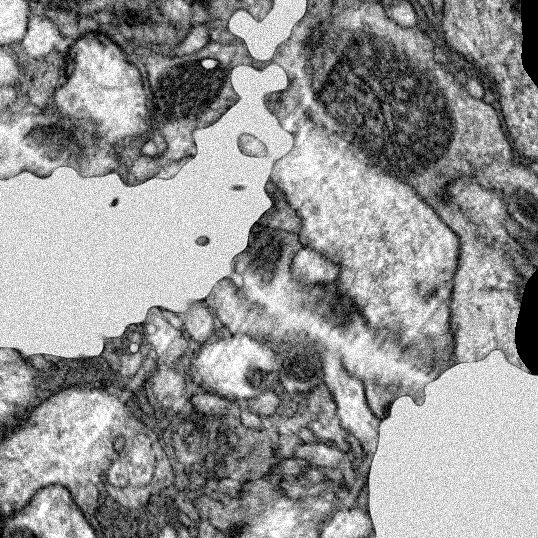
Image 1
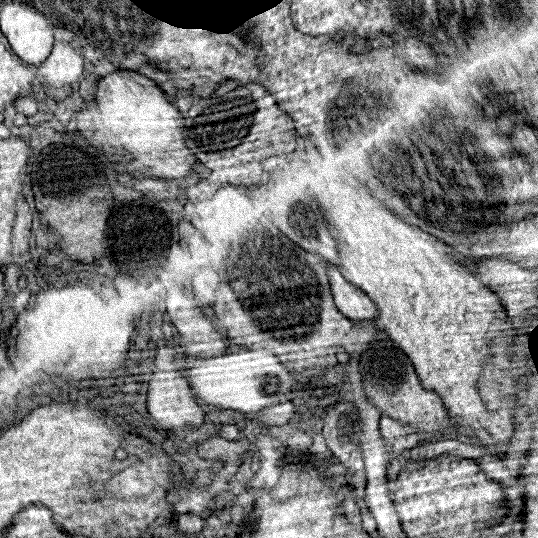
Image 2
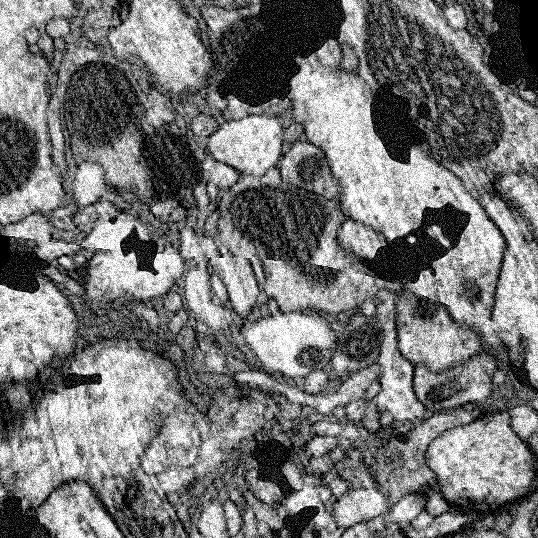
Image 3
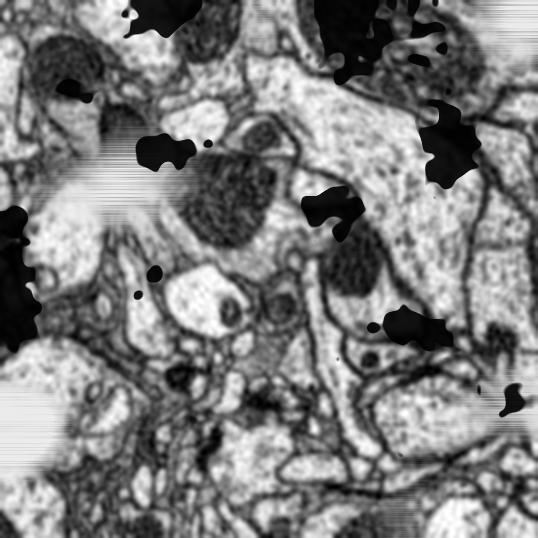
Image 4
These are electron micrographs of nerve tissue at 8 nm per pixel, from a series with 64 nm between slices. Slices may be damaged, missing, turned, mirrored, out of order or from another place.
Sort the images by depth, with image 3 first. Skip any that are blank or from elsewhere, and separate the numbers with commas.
3, 1, 4, 2

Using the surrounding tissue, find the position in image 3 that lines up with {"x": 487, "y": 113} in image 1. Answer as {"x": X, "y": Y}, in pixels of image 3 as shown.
{"x": 537, "y": 116}

